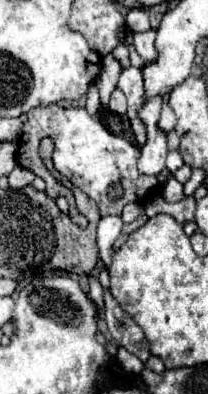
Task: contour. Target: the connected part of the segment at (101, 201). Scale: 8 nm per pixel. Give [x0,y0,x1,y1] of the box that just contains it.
[17,104,171,216]

